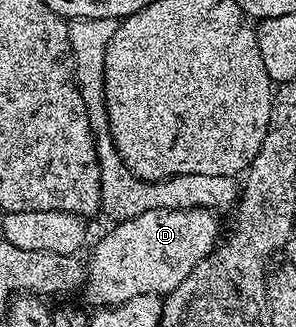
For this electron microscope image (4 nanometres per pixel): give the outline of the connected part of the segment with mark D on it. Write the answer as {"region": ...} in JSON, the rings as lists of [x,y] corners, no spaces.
{"region":[[[156,210],[145,212],[143,216],[135,216],[129,222],[118,222],[97,242],[93,255],[87,258],[87,277],[83,287],[83,295],[90,302],[90,307],[104,308],[118,306],[127,300],[135,300],[135,296],[160,294],[168,296],[218,245],[218,215],[211,210]]]}

